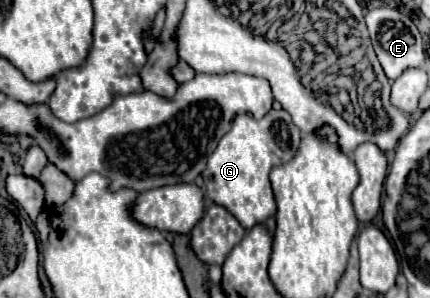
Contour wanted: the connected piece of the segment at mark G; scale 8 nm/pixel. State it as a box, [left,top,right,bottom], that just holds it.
[202,109,302,229]

